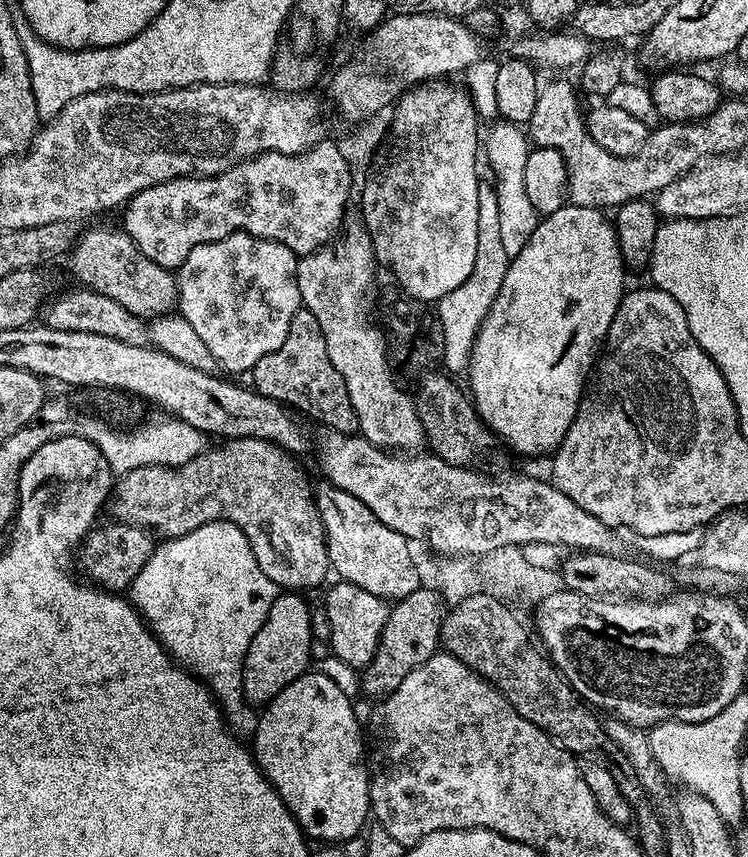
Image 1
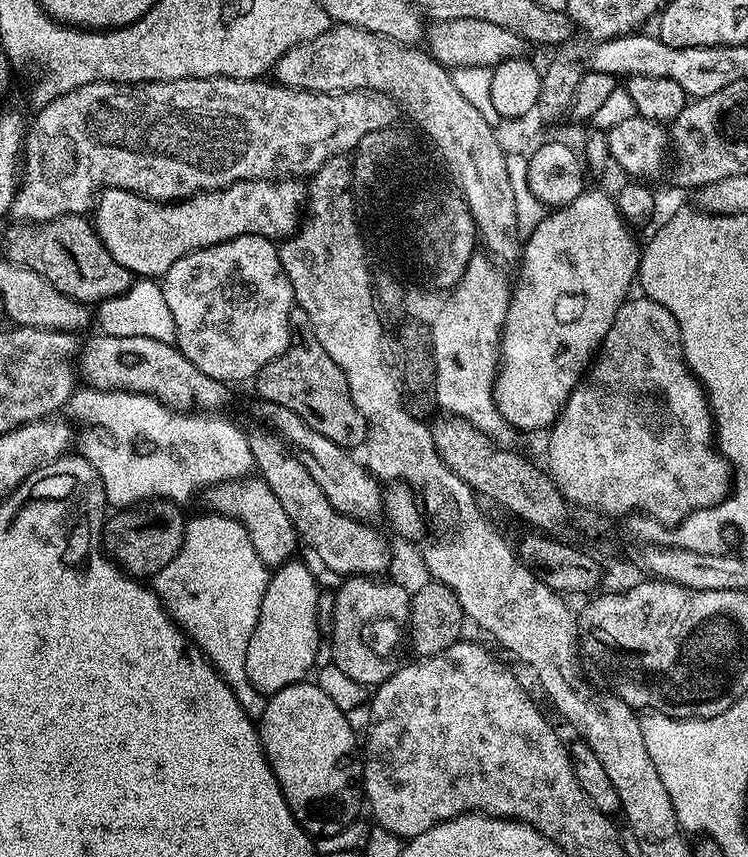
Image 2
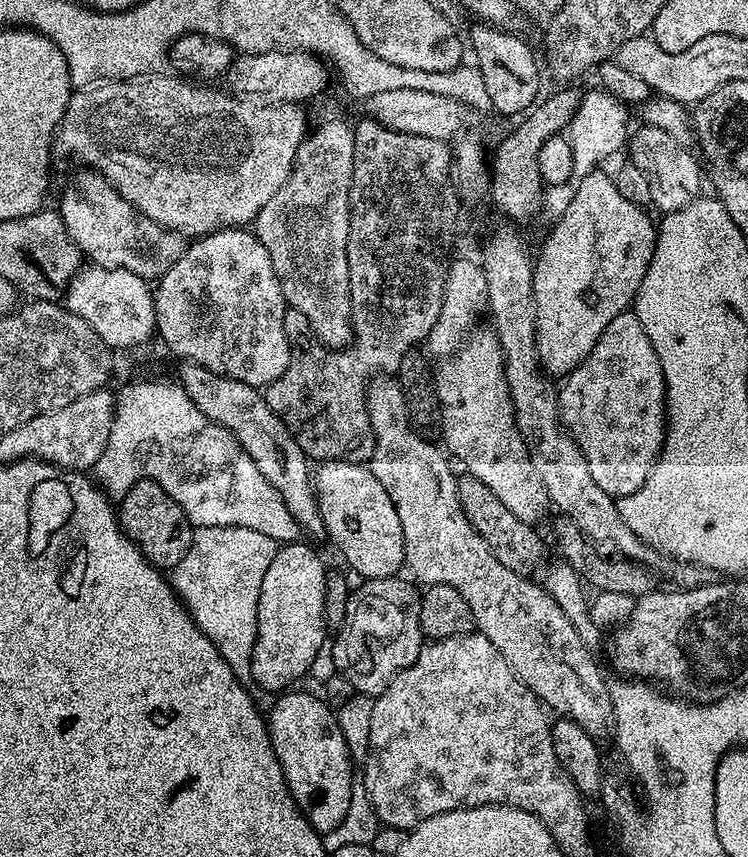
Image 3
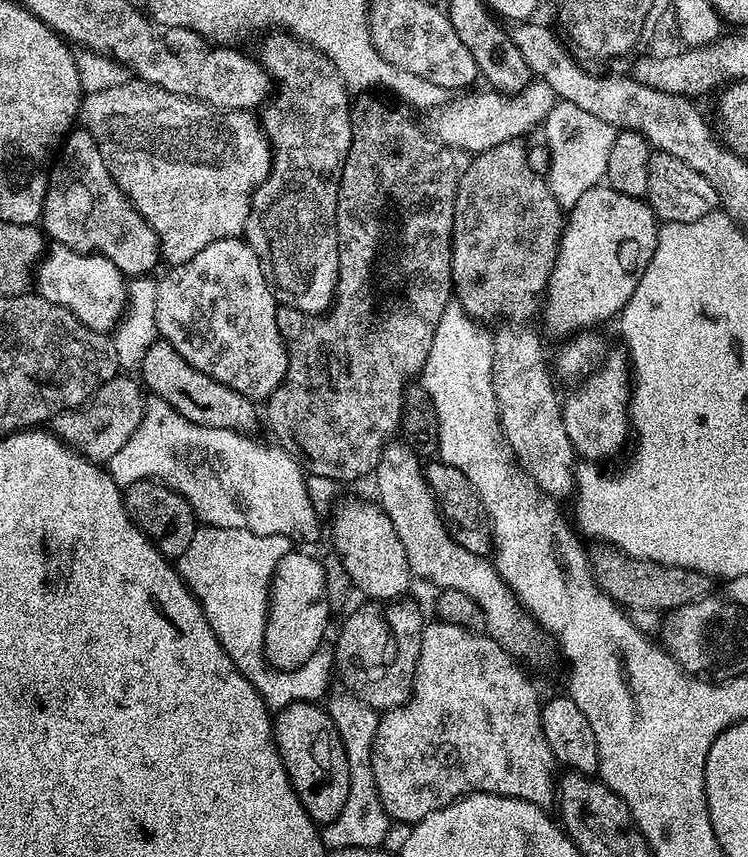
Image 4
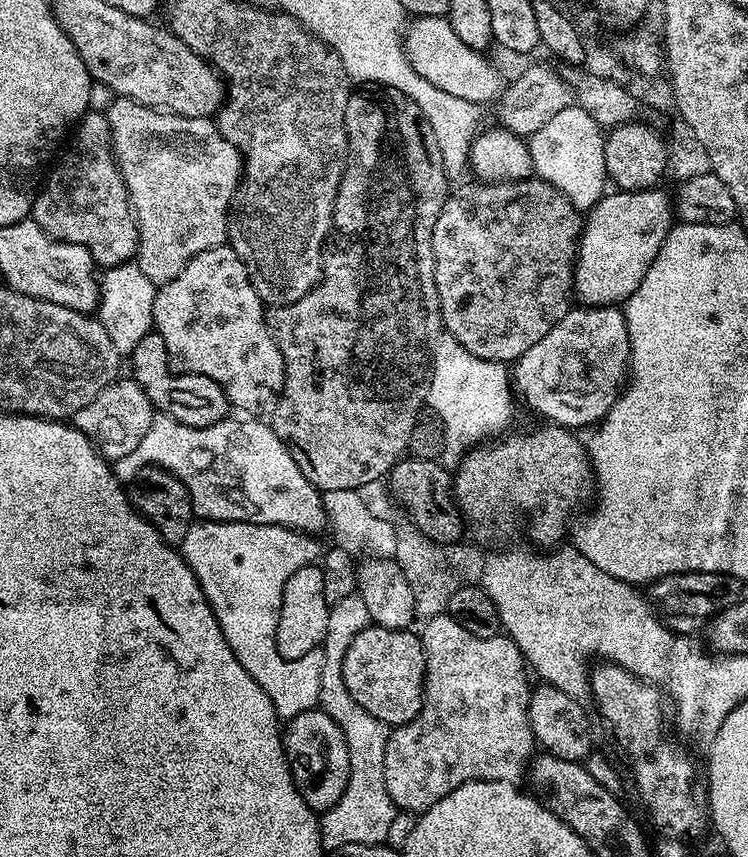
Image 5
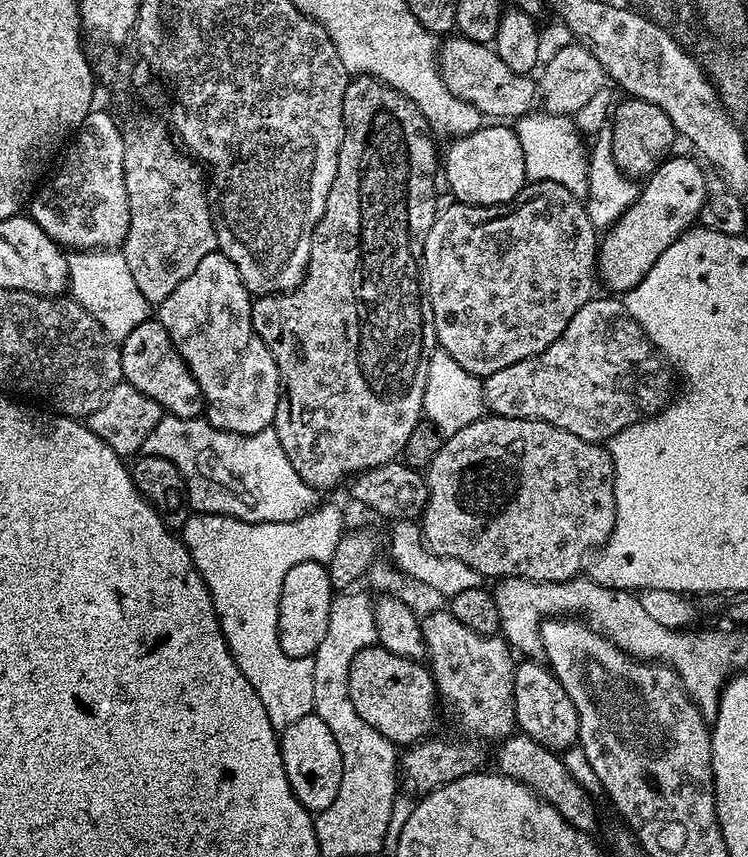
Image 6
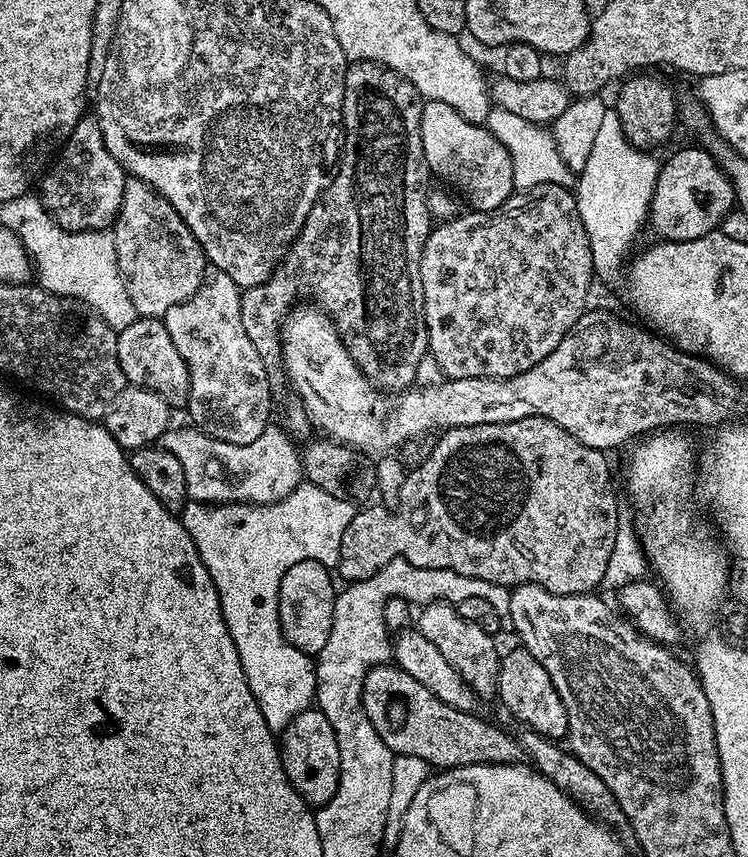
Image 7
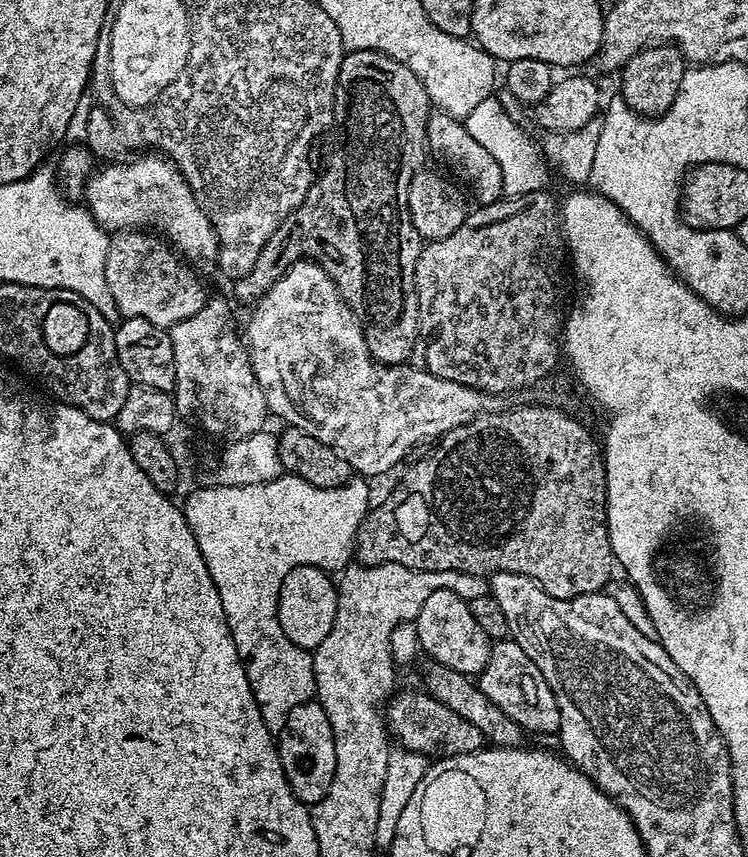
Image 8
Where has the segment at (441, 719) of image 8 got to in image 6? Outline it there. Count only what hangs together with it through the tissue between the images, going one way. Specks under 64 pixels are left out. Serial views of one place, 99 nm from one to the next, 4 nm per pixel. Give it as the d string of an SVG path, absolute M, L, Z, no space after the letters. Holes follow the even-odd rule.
M379 646L363 648L354 662L350 662L348 685L354 710L394 745L411 746L425 739L436 724L436 684L421 661L402 658ZM513 734L495 745L496 764L499 775L509 776L527 785L532 792L542 797L566 822L570 822L580 831L591 833L596 824L596 808L588 797L588 792L572 777L572 772L560 761L561 757L551 748L534 742L534 738L523 734Z

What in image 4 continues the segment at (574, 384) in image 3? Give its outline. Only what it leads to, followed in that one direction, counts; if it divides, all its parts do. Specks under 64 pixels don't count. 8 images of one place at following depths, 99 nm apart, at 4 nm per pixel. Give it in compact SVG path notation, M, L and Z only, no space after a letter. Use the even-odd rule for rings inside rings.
M609 351L563 401L566 434L588 462L604 462L630 440L630 361L627 351Z

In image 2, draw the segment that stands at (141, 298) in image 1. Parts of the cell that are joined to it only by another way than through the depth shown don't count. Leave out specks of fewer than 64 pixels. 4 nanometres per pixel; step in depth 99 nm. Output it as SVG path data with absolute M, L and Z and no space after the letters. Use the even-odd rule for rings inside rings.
M87 215L59 216L41 224L9 223L4 232L3 255L19 268L29 268L62 294L92 306L122 295L134 283L126 266L118 266L98 238L93 221Z

